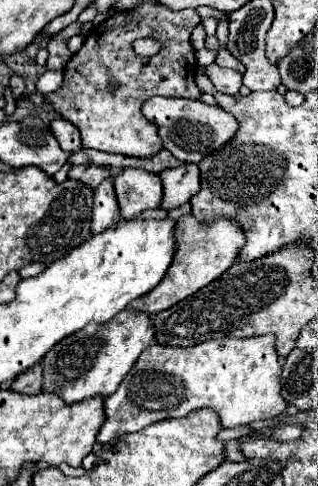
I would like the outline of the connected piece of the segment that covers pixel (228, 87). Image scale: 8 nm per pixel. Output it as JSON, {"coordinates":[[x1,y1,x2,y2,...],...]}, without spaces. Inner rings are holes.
{"coordinates":[[210,64,204,68,204,74,212,80,214,88,224,94,236,94,242,86,242,74,230,68,220,68,216,64]]}

